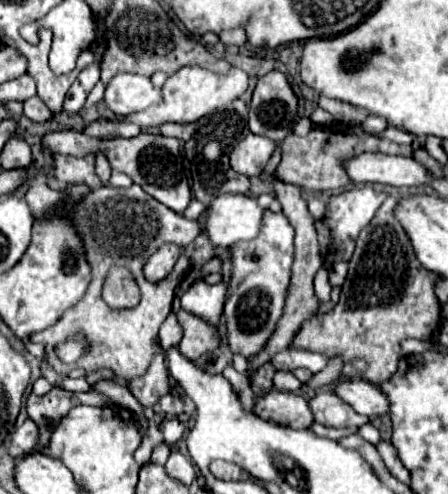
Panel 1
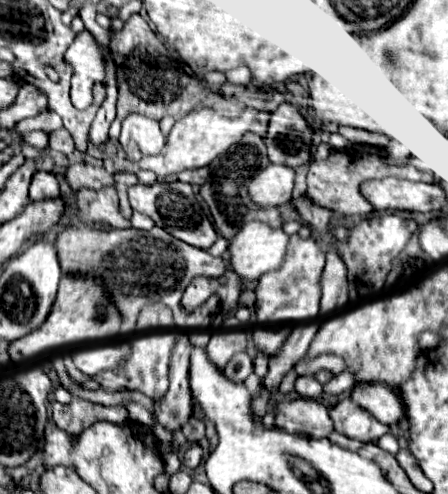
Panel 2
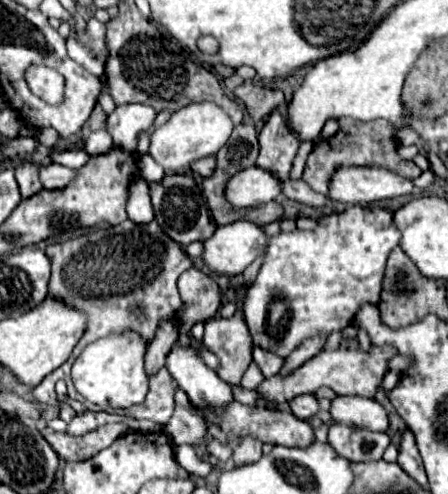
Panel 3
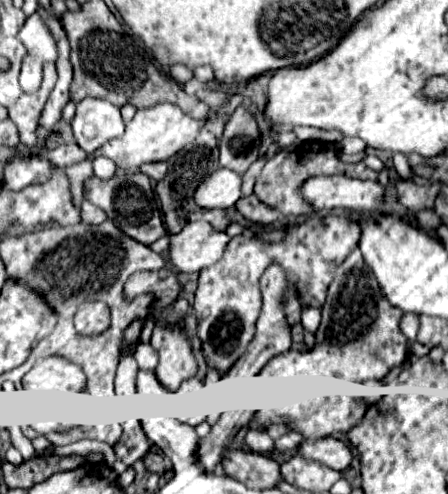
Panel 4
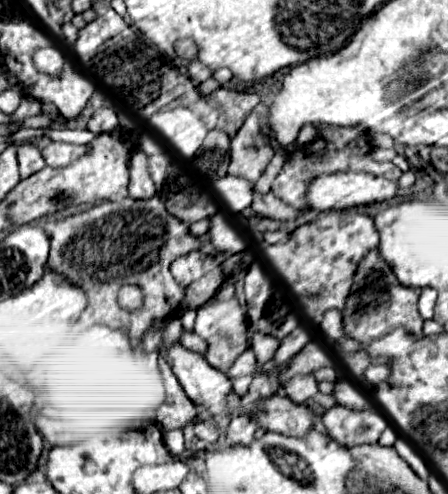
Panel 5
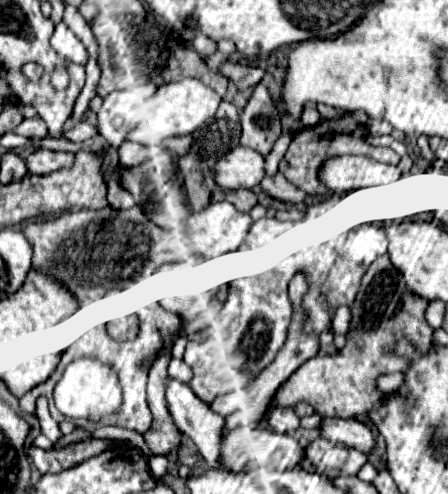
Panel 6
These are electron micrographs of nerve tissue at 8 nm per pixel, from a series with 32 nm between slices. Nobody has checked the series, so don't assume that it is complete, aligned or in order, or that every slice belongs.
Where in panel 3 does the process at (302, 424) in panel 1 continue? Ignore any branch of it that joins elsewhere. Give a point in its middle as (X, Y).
(283, 429)

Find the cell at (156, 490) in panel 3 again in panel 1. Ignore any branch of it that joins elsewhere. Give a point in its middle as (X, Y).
(161, 453)

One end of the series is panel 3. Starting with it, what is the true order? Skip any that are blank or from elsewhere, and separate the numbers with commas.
3, 5, 6, 4, 2, 1

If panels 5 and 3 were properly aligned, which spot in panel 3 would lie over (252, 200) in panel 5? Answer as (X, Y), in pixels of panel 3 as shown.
(283, 190)

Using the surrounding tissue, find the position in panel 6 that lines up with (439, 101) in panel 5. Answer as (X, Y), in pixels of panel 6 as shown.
(441, 90)

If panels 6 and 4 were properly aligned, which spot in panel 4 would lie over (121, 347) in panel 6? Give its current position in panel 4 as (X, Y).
(90, 338)

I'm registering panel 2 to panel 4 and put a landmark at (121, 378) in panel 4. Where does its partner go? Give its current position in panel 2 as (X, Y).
(175, 351)

